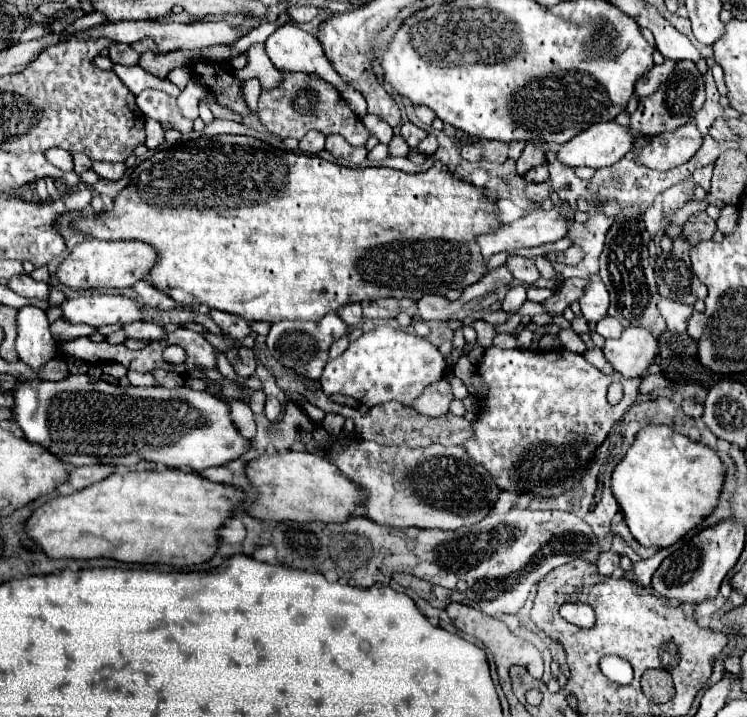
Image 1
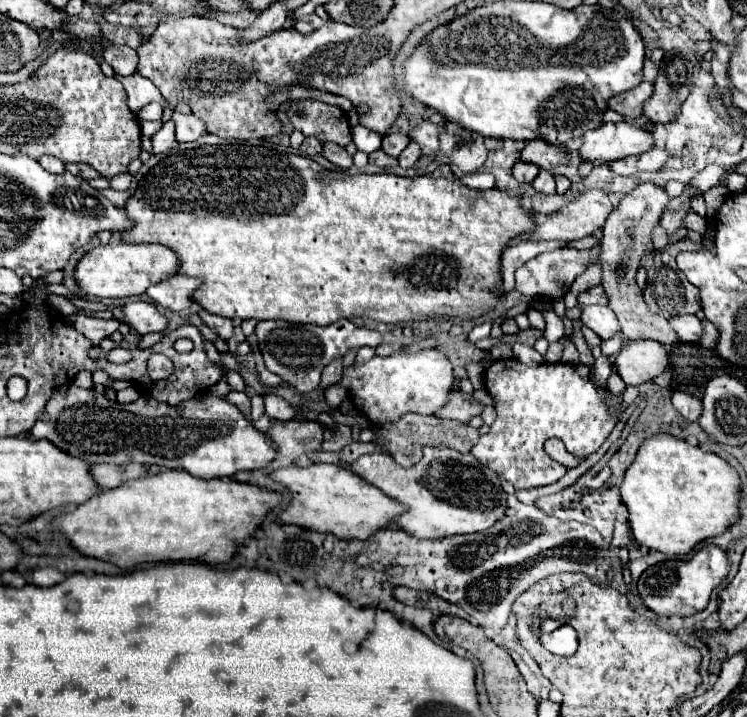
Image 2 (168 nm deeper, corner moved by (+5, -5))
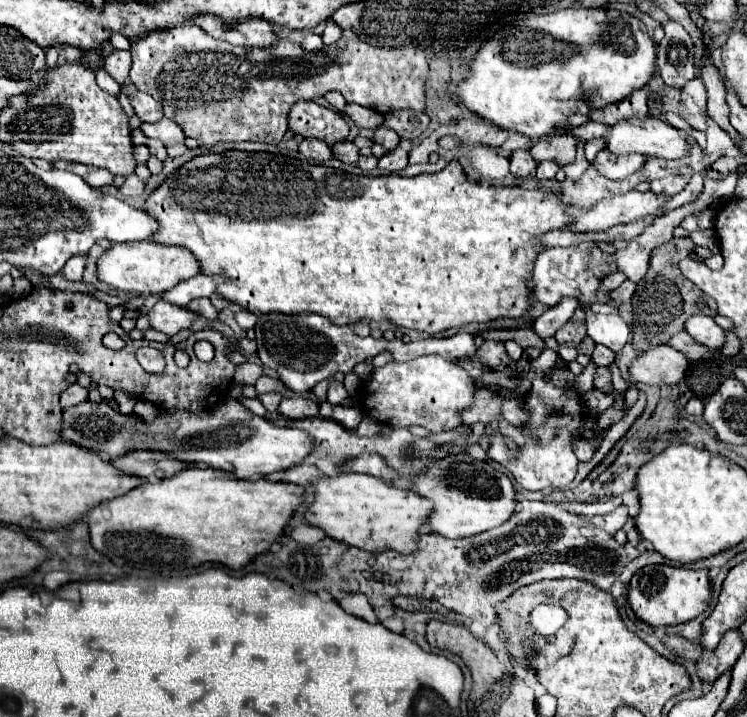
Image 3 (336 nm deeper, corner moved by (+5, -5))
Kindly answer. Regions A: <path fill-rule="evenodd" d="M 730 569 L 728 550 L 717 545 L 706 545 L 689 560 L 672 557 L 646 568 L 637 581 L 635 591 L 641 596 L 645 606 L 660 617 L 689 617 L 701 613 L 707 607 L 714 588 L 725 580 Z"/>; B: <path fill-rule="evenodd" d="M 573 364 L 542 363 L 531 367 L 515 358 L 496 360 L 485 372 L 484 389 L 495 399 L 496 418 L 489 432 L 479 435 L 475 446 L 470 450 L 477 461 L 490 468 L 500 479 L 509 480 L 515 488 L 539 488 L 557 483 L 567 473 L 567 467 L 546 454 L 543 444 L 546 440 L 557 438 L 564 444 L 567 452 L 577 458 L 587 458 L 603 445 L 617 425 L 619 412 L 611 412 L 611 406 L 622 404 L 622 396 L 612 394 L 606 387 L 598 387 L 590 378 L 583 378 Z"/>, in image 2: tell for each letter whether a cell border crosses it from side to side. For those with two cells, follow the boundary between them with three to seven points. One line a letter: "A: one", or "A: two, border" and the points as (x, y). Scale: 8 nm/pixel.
A: one
B: one

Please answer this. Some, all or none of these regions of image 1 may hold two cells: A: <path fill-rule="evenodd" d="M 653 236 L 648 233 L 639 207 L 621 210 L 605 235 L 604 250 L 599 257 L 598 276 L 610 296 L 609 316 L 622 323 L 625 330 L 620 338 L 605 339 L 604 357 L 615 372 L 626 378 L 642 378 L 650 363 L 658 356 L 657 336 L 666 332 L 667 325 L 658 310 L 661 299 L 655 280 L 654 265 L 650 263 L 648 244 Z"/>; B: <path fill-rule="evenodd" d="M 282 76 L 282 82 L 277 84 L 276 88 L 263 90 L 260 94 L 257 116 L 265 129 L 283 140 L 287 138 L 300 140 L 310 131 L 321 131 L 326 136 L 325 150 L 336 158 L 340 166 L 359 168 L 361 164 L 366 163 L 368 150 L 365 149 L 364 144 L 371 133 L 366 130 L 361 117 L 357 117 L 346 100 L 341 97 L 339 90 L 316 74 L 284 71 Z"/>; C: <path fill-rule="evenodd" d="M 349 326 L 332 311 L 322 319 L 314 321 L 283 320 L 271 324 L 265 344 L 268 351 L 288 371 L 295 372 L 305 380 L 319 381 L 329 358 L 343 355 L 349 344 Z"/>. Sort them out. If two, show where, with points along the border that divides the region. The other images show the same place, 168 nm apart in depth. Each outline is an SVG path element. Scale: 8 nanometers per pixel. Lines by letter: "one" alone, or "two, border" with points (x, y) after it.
A: two, border (625, 328), (627, 326), (642, 326), (656, 336)
B: two, border (326, 136), (330, 133), (339, 134), (352, 145), (356, 147), (363, 146)
C: two, border (346, 336), (339, 336), (330, 345), (328, 349), (329, 357)

